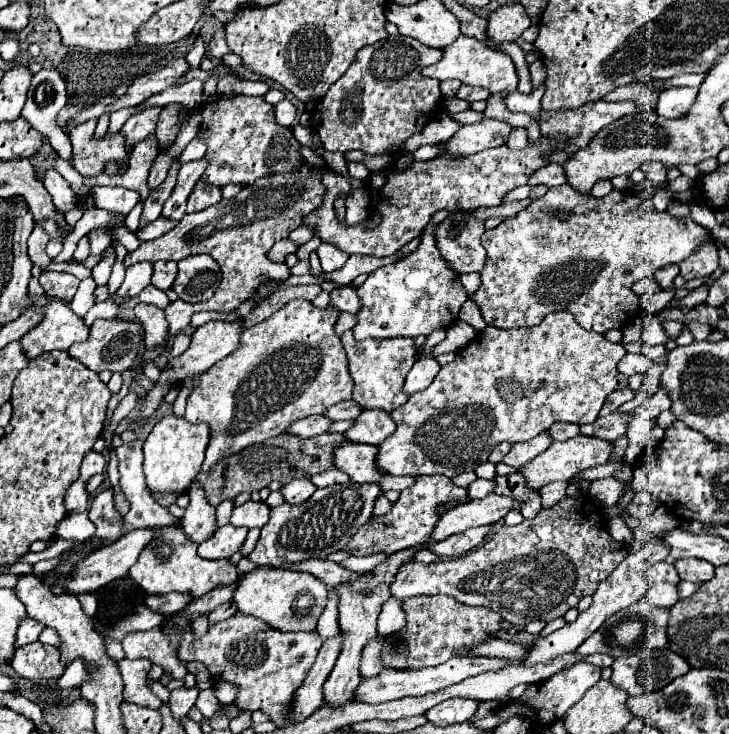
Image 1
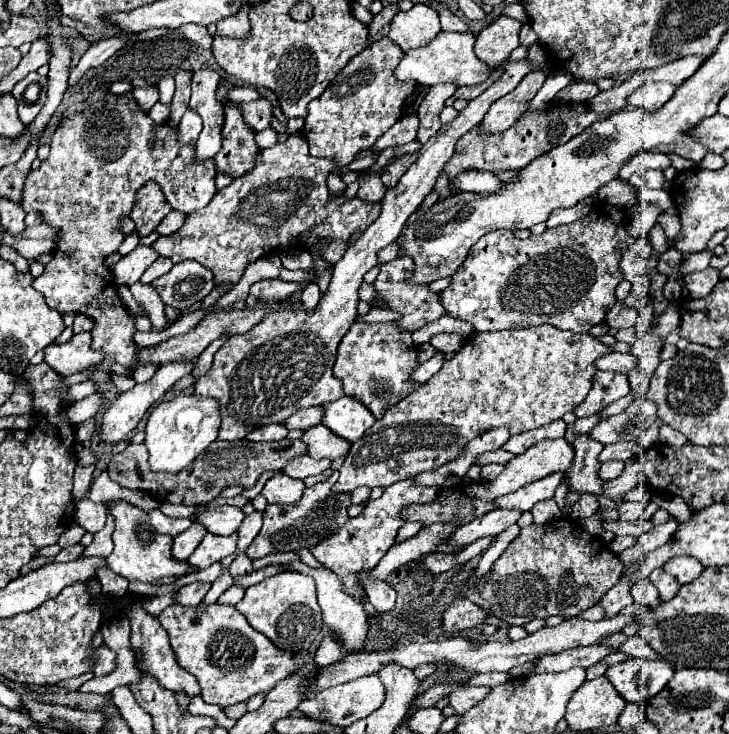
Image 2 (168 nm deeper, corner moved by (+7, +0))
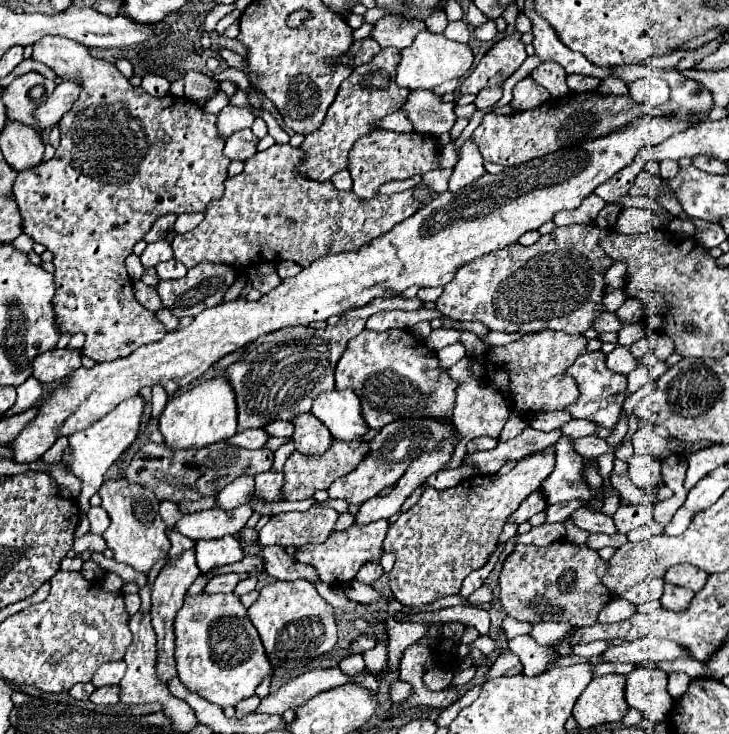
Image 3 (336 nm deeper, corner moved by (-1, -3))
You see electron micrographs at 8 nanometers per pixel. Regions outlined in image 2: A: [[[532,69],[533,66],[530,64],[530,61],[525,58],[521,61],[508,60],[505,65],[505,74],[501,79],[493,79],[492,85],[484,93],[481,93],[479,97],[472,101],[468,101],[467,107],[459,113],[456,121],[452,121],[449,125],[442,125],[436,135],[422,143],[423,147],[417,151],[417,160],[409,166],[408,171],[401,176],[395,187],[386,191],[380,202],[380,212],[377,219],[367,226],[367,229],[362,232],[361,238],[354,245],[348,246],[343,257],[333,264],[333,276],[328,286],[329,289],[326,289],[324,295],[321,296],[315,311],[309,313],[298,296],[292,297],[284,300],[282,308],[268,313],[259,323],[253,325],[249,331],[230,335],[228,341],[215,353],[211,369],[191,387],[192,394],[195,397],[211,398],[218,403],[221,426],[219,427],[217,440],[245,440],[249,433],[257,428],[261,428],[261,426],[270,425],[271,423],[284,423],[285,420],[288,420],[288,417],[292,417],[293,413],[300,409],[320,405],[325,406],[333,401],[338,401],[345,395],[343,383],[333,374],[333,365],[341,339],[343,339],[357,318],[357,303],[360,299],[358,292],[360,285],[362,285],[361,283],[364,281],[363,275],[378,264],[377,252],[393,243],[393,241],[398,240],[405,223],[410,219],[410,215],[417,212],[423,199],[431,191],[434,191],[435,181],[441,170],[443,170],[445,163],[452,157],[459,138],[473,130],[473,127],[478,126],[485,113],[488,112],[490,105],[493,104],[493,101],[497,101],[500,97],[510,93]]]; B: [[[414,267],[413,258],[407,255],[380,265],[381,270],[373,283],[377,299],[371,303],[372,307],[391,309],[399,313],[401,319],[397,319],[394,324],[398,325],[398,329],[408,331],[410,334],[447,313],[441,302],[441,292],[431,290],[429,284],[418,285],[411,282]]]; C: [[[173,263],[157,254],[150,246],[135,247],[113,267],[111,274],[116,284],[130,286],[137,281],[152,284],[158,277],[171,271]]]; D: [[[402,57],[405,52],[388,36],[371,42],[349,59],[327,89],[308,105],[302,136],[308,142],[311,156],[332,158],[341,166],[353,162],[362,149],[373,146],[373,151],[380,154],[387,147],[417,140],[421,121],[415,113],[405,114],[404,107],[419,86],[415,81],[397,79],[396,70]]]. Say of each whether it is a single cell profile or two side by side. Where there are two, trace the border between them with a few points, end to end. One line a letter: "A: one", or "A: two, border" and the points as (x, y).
A: one
B: one
C: two, border (159, 255), (142, 273), (140, 280)
D: two, border (404, 113), (388, 129), (373, 145)

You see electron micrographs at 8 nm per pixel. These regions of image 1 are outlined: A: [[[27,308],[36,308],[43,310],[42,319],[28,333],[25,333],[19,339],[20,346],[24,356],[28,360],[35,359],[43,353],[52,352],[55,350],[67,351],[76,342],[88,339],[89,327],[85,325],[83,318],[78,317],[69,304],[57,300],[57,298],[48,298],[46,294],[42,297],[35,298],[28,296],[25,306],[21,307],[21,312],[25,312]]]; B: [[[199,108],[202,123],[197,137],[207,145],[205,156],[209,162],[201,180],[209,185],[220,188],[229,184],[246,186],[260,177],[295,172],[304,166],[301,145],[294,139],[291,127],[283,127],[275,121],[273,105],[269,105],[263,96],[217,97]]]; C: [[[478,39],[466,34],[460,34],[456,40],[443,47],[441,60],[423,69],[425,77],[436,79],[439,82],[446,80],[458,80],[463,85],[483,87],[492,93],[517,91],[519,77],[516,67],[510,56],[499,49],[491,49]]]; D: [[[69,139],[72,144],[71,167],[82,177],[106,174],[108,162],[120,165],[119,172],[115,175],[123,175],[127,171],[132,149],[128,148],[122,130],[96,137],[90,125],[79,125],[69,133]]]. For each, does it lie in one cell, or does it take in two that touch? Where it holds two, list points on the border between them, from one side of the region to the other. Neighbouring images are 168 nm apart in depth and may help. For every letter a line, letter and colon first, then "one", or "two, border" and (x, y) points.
A: one
B: one
C: one
D: one

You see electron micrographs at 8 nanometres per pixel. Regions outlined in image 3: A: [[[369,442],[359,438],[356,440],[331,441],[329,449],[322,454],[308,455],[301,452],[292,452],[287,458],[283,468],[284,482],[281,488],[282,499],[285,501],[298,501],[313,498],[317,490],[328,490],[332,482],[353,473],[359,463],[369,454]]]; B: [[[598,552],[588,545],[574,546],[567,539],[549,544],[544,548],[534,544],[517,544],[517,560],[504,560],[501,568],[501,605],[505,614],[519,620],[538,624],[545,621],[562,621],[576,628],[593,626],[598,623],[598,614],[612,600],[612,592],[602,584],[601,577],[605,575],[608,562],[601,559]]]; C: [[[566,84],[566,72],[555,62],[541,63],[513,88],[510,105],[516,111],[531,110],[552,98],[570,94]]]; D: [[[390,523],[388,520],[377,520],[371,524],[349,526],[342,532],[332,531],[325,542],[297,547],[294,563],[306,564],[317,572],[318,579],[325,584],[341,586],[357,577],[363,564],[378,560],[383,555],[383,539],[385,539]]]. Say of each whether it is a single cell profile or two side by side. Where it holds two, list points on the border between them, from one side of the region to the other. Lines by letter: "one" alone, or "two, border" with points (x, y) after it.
A: one
B: one
C: two, border (528, 76), (543, 86), (550, 96)
D: one

